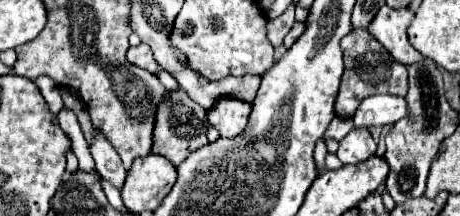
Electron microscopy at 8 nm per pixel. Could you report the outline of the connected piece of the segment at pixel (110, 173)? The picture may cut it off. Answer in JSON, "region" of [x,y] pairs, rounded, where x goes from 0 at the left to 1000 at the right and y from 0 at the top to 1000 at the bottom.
{"region":[[[220,611],[207,620],[202,676],[198,676],[198,713],[202,713],[202,731],[207,731],[211,796],[215,796],[224,824],[241,833],[254,870],[263,870],[267,843],[272,843],[276,796],[272,796],[272,778],[267,778],[263,731],[254,722],[254,704],[246,694],[246,676],[233,657],[233,639],[228,639]]]}

